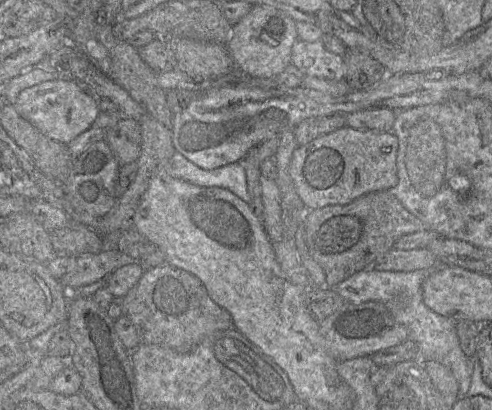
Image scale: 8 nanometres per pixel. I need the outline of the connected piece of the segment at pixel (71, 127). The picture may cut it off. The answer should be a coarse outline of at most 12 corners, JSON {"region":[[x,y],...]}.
{"region":[[76,82],[24,89],[13,106],[41,133],[68,144],[101,112]]}

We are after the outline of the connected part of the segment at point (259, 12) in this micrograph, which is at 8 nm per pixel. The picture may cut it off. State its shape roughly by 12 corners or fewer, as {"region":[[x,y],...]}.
{"region":[[253,5],[227,43],[235,66],[271,78],[291,62],[296,21]]}

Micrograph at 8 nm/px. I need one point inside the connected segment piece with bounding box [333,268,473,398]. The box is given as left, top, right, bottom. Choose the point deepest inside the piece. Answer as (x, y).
(400, 292)

